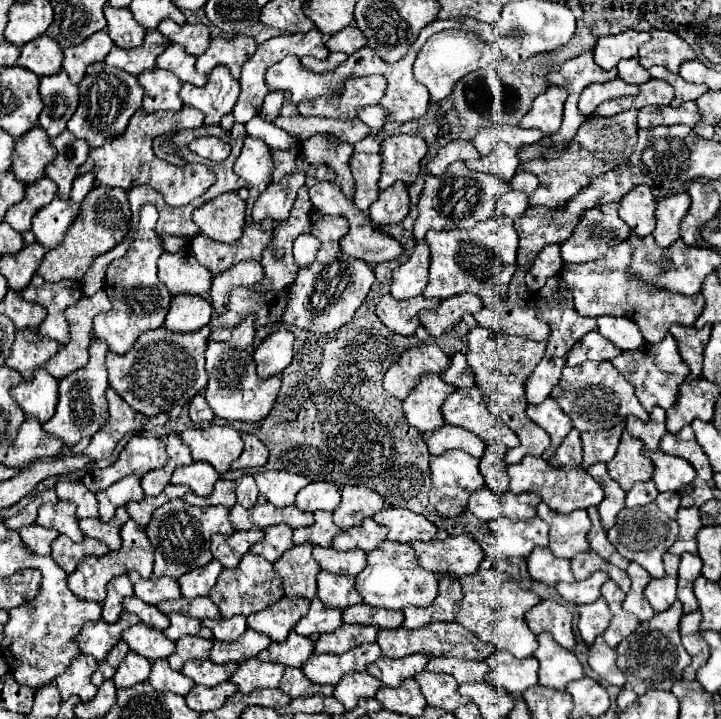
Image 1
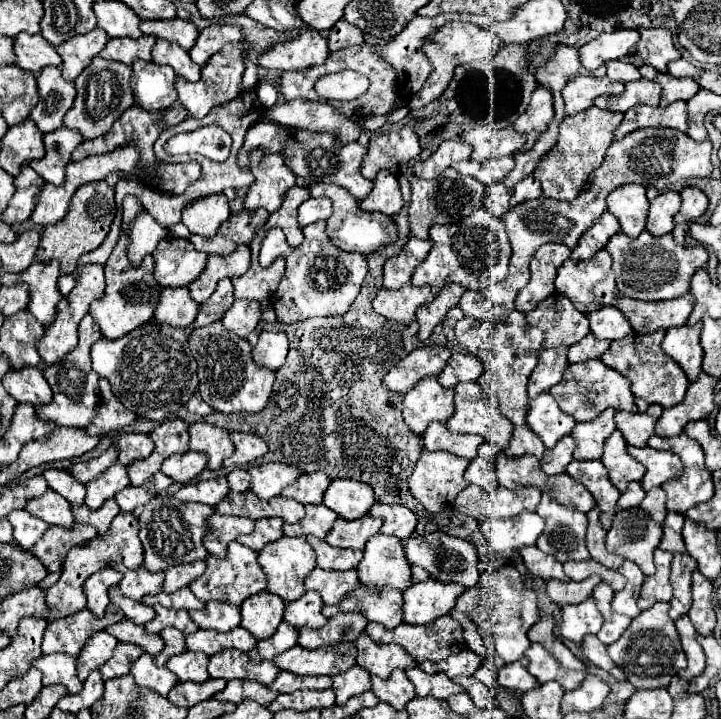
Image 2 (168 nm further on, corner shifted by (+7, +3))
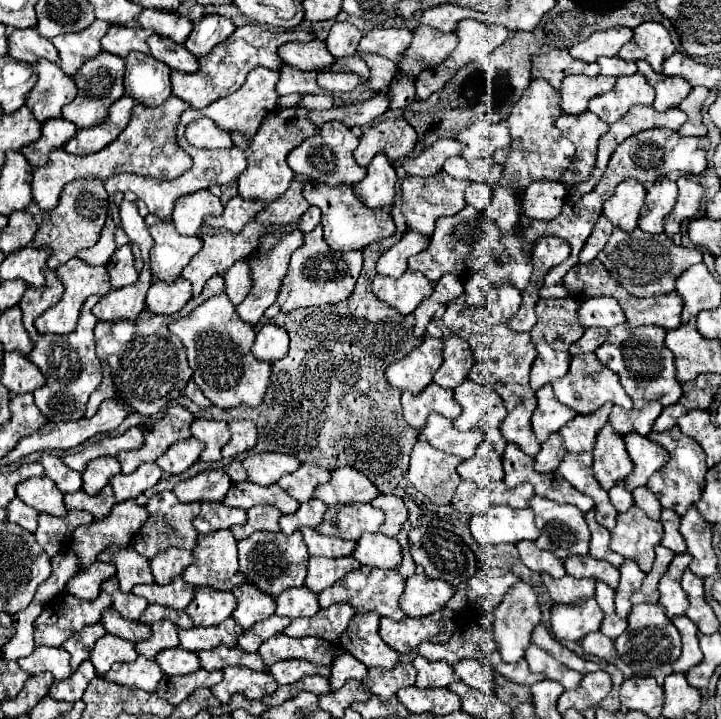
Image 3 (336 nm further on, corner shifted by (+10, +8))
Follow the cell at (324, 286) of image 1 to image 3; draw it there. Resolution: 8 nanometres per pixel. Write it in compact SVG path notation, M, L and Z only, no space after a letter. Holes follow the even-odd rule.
M316 226L312 232L304 234L304 244L292 252L288 274L282 280L276 304L282 312L292 312L298 308L336 304L346 300L358 280L362 268L362 252L336 252L322 238L322 226Z

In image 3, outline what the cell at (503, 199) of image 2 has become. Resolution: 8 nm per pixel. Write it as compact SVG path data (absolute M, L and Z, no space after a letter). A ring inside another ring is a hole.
M470 184L468 186L468 192L466 192L466 202L478 210L488 210L488 204L490 204L490 198L492 198L492 188L488 184Z

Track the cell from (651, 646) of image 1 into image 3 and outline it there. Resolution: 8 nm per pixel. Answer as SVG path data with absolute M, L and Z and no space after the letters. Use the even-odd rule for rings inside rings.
M638 604L628 616L628 628L622 636L614 640L618 656L626 662L636 676L652 676L662 686L664 678L672 672L672 664L682 654L682 642L676 626L666 616L666 610L660 604Z

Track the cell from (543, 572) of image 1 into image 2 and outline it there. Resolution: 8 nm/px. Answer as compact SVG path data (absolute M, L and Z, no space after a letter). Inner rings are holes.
M523 547L519 553L523 557L525 567L535 577L541 577L545 581L549 581L549 579L559 579L559 581L567 579L567 575L563 573L563 565L555 557L539 551L537 547Z

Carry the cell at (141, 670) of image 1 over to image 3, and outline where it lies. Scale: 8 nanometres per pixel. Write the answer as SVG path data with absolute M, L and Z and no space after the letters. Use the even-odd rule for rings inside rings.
M106 634L104 638L100 638L90 656L90 660L100 676L106 674L112 668L112 664L132 662L136 658L138 658L138 654L136 654L134 644L130 640L124 640L124 638L112 636L112 634Z

